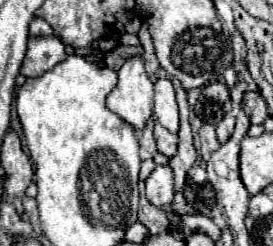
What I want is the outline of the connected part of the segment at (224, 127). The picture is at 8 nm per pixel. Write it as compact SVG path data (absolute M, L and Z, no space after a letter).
M227 114L219 124L217 124L217 140L223 144L233 136L233 128L235 128L235 116Z

